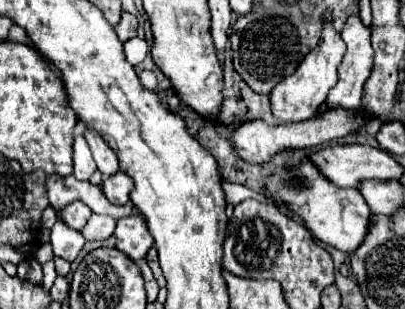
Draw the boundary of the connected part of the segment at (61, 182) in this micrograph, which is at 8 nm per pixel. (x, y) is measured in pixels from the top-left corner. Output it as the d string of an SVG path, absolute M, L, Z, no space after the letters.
M51 174L45 180L45 188L47 188L49 202L53 208L63 208L63 206L71 204L73 200L81 200L97 214L109 214L113 218L123 218L123 216L133 214L131 202L125 206L115 206L103 196L103 192L97 186L93 186L89 182L75 180L73 174L71 176Z

